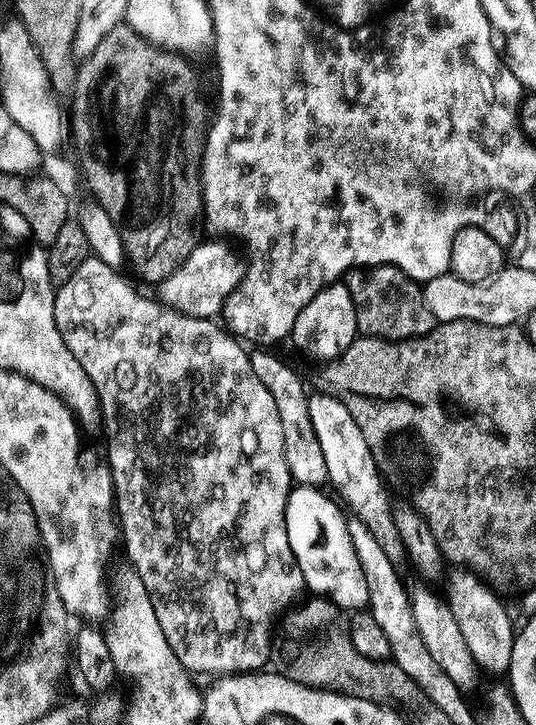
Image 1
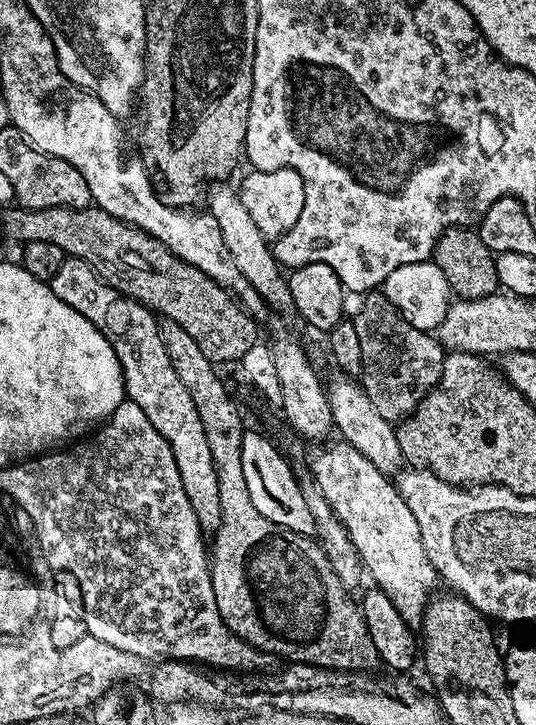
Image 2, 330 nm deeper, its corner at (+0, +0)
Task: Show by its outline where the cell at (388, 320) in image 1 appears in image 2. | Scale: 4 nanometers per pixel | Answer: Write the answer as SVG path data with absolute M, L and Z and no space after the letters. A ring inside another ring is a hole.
M373 290L367 293L363 300L361 308L357 310L356 316L354 315L358 342L362 346L360 362L362 371L358 377L358 383L382 418L399 422L406 419L420 405L424 395L436 385L438 378L442 378L446 349L432 332L423 332L410 326L410 322L406 322L406 318L402 318L399 310L379 291Z

